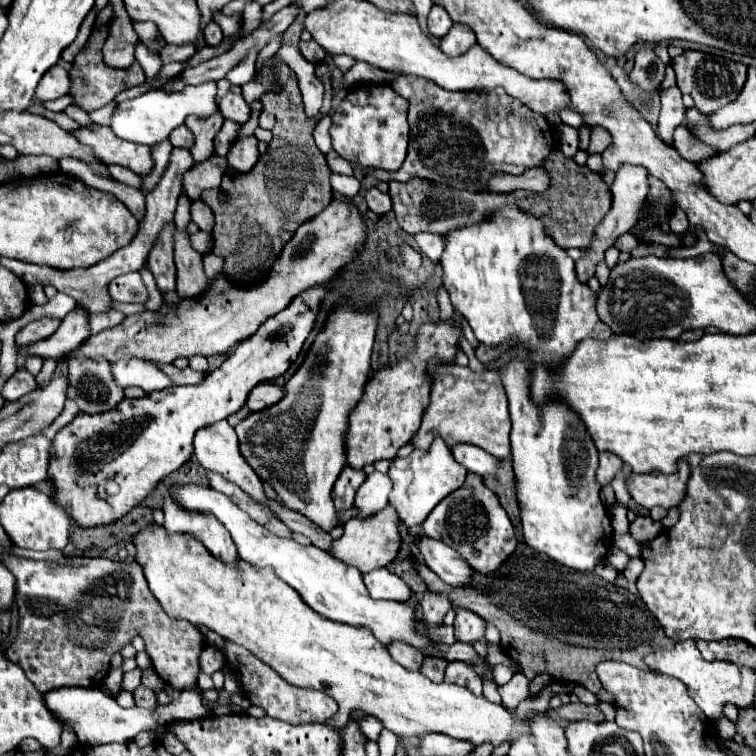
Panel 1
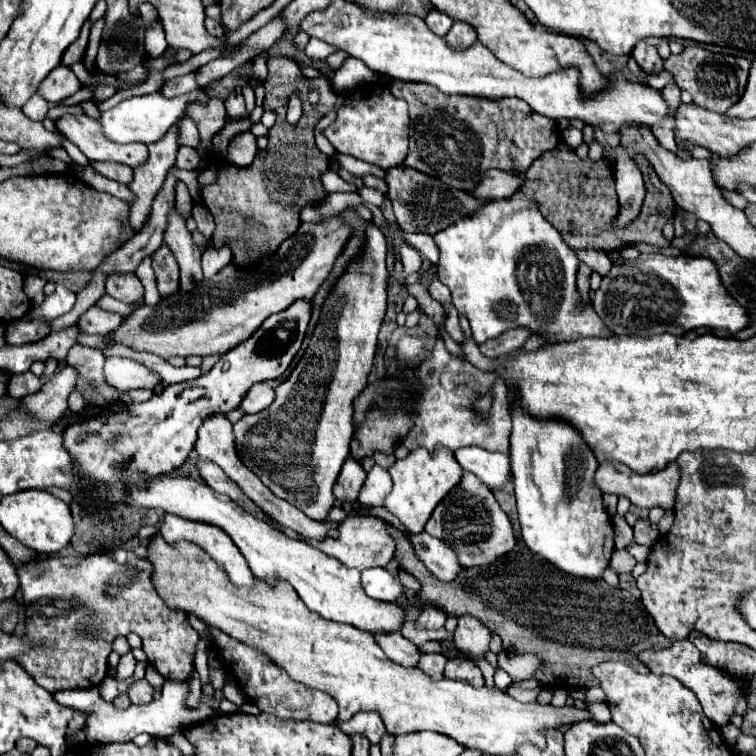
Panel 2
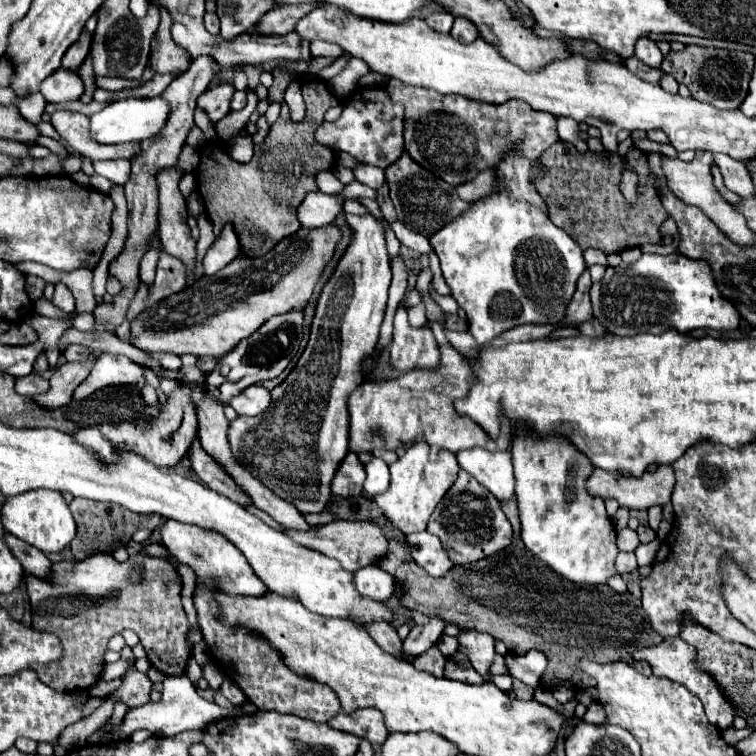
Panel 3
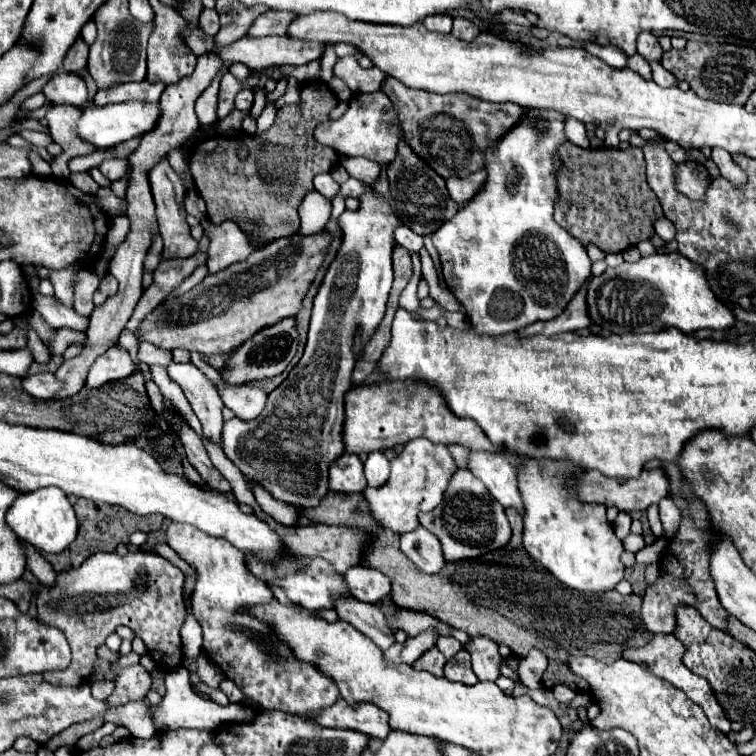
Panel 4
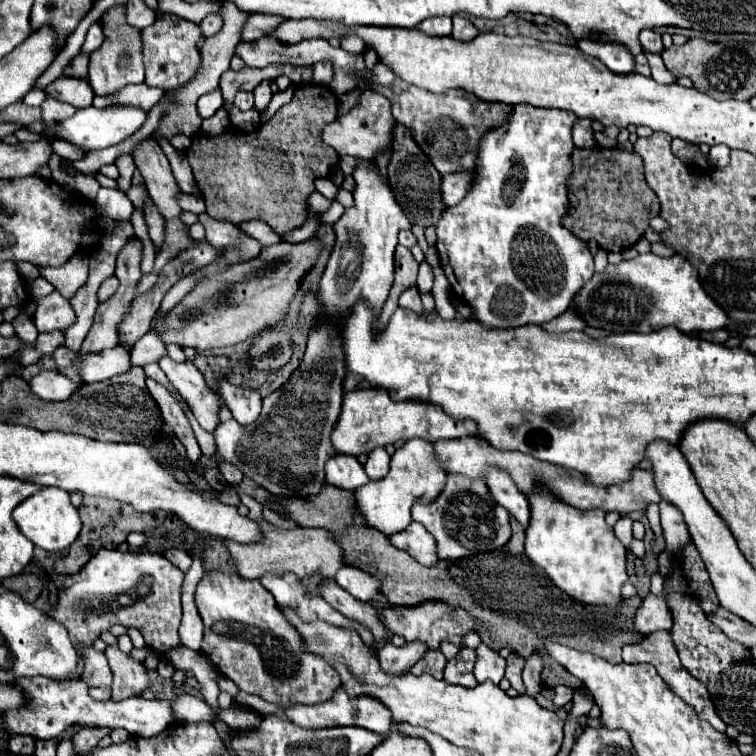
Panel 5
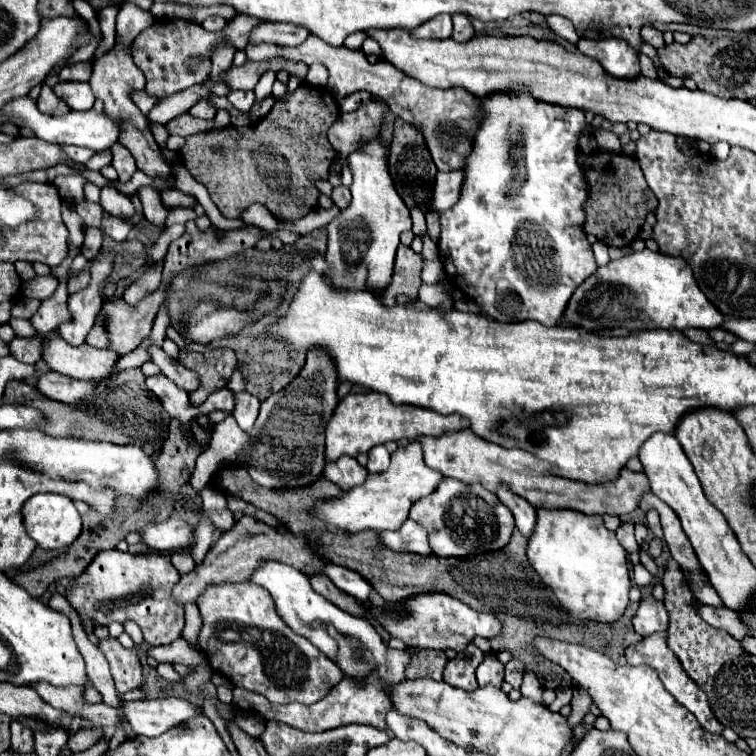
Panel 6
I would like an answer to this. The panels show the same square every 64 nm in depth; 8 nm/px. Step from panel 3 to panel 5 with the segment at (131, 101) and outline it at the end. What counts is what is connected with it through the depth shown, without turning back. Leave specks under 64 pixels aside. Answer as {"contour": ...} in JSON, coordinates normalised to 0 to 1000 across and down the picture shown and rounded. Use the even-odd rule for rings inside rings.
{"contour":[[[124,140],[103,146],[98,153],[79,159],[74,164],[63,164],[56,159],[56,180],[61,180],[63,185],[85,185],[93,190],[101,190],[111,198],[130,198],[130,196],[143,196],[151,193],[161,185],[167,185],[169,180],[175,180],[193,159],[193,146],[188,143],[177,143],[177,140],[143,140],[138,146],[130,146]]]}

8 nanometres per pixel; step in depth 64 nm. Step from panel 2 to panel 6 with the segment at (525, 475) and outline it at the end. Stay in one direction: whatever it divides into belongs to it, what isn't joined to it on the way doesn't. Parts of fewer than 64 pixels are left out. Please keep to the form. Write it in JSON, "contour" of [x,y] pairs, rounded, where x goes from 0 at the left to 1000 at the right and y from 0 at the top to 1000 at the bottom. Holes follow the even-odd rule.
{"contour":[[[712,675],[709,704],[704,706],[704,714],[698,714],[698,741],[720,775],[725,775],[725,780],[733,786],[741,804],[749,807],[751,815],[759,820],[786,820],[807,825],[820,820],[828,802],[833,799],[831,783],[836,772],[831,759],[828,728],[817,717],[815,706],[796,693],[794,683],[772,683],[757,675]]]}

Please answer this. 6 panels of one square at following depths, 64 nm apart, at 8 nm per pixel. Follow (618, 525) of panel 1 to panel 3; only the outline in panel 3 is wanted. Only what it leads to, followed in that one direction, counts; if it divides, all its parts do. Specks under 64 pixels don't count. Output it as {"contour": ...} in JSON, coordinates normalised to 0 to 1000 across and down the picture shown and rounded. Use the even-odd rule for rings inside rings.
{"contour":[[[828,698],[828,701],[817,704],[817,725],[823,730],[839,730],[844,722],[847,722],[847,712],[844,712],[844,706],[839,701]]]}

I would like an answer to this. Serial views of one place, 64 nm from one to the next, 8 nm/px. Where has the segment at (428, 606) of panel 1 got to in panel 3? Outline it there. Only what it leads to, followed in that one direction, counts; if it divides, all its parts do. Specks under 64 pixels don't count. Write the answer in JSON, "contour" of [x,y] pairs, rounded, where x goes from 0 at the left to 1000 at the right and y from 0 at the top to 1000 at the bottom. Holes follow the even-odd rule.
{"contour":[[[566,817],[566,823],[561,828],[550,828],[548,833],[542,833],[540,844],[532,849],[532,865],[534,868],[556,868],[558,862],[563,862],[569,854],[574,854],[579,849],[579,844],[587,836],[590,823],[582,817]]]}

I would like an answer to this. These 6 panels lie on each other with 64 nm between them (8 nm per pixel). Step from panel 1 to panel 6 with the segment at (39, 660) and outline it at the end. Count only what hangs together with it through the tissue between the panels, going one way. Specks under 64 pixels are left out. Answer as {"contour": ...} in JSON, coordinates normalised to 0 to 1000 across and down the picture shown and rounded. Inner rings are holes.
{"contour":[[[138,728],[122,741],[111,759],[93,770],[87,791],[106,812],[114,836],[122,836],[122,820],[135,828],[143,828],[148,820],[177,820],[196,852],[214,854],[238,844],[243,833],[243,804],[225,788],[228,775],[235,767],[235,754],[214,733],[172,733],[159,728]]]}

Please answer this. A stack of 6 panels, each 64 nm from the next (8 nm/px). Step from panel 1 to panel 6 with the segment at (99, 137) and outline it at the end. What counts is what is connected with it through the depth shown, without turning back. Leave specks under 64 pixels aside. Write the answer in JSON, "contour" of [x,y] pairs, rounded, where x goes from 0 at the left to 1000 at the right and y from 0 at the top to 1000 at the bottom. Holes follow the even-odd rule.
{"contour":[[[56,111],[56,122],[50,127],[50,146],[58,151],[87,151],[93,143],[79,130],[74,130],[63,111]]]}

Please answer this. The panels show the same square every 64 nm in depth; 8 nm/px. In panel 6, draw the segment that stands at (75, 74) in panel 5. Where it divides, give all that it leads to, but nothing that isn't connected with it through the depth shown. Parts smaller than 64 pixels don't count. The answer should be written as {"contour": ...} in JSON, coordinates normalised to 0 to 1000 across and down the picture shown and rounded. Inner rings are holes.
{"contour":[[[122,82],[85,87],[77,95],[77,106],[82,106],[82,108],[116,108],[119,101],[122,101]]]}

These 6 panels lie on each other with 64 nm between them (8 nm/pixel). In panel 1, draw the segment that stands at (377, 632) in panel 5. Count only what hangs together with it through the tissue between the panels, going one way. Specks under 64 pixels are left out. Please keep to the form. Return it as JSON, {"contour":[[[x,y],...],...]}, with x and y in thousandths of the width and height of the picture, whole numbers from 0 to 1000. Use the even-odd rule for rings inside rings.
{"contour":[[[519,849],[511,854],[511,860],[526,878],[532,878],[540,886],[553,886],[561,873],[561,865],[548,854],[540,854],[537,849]]]}

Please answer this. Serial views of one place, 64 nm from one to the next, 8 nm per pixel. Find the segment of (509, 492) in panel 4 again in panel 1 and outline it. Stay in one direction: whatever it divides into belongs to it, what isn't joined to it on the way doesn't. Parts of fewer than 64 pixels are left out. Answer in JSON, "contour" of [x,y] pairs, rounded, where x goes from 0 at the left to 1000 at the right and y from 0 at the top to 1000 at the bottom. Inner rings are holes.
{"contour":[[[606,587],[598,593],[598,601],[603,606],[606,614],[611,614],[619,624],[627,624],[632,630],[656,630],[661,616],[664,616],[664,608],[646,601],[643,595],[635,595],[632,590],[624,590],[624,587]]]}

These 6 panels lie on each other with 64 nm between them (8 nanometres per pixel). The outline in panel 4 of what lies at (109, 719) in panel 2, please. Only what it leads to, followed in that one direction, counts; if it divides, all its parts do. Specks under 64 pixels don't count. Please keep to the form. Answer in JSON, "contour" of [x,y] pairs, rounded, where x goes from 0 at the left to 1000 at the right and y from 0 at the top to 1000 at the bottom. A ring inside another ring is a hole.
{"contour":[[[235,881],[233,886],[220,889],[220,921],[209,934],[204,934],[204,950],[209,966],[233,966],[233,963],[278,963],[286,966],[286,960],[296,960],[299,955],[328,955],[339,947],[339,942],[331,934],[323,931],[302,931],[288,934],[283,926],[270,923],[257,915],[251,905],[251,892],[243,881]]]}

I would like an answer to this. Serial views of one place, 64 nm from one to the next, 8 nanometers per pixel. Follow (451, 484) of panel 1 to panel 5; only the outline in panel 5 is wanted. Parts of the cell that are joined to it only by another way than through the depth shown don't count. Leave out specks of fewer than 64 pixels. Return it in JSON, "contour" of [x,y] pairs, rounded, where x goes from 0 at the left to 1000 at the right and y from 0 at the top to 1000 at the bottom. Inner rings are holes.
{"contour":[[[556,579],[540,582],[532,593],[526,593],[516,611],[516,624],[503,635],[489,635],[484,643],[476,643],[468,651],[471,680],[479,683],[481,693],[508,704],[511,709],[534,701],[545,685],[542,672],[548,664],[571,664],[587,646],[590,638],[587,619],[577,611],[571,601],[571,587]]]}

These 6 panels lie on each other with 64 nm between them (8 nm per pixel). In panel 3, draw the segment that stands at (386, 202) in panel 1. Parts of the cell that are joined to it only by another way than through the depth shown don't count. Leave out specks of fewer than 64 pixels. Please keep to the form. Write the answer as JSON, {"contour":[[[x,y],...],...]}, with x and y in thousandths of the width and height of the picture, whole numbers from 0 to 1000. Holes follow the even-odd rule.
{"contour":[[[474,238],[463,241],[455,246],[455,251],[450,254],[450,259],[458,265],[458,262],[497,262],[497,251],[492,251],[489,246],[484,243],[476,243]]]}

